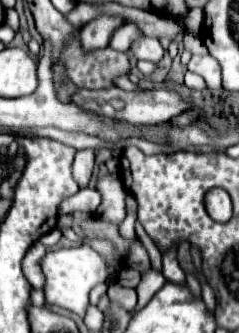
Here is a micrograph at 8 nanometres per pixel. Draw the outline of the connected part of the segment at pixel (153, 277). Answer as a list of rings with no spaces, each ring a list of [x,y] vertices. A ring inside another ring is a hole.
[[[149,270],[143,278],[141,278],[141,282],[139,282],[139,286],[137,286],[137,294],[139,294],[139,304],[136,305],[134,311],[131,312],[135,314],[141,310],[141,306],[145,306],[147,302],[149,302],[149,298],[165,284],[167,280],[159,274],[159,272],[155,272],[155,270]]]

